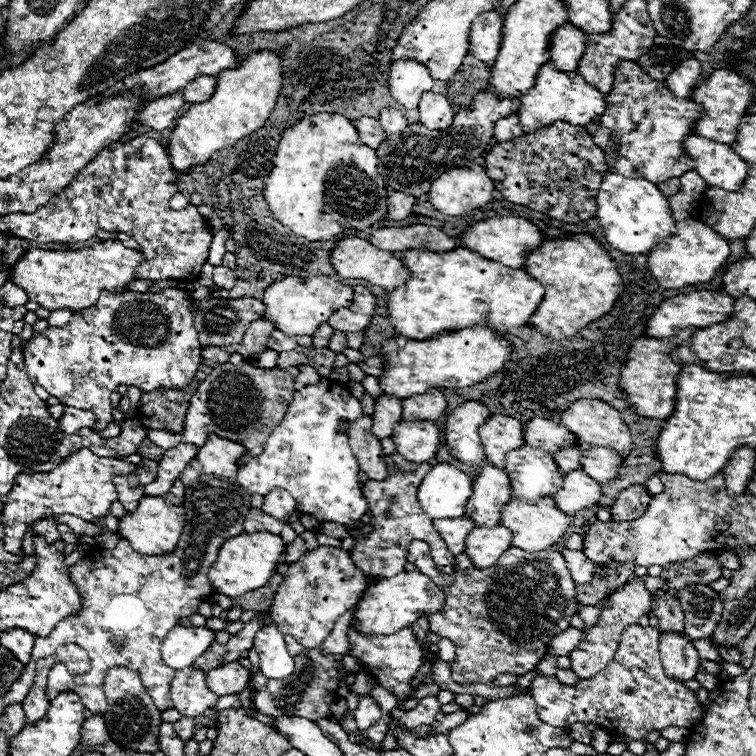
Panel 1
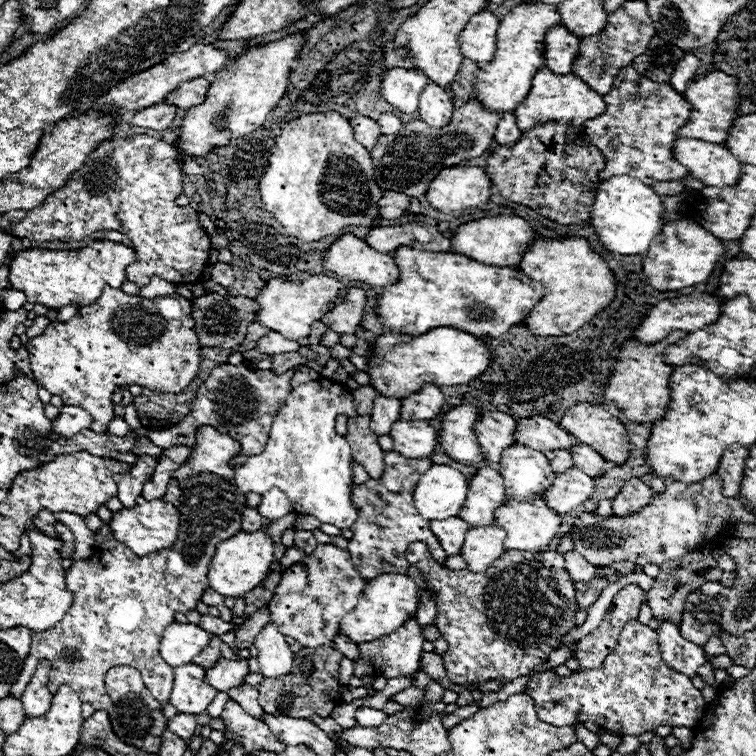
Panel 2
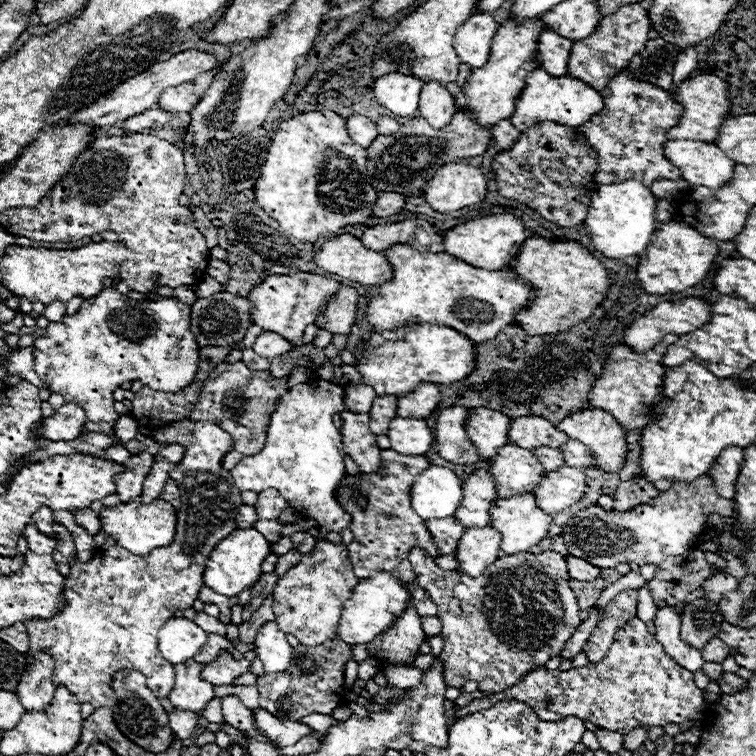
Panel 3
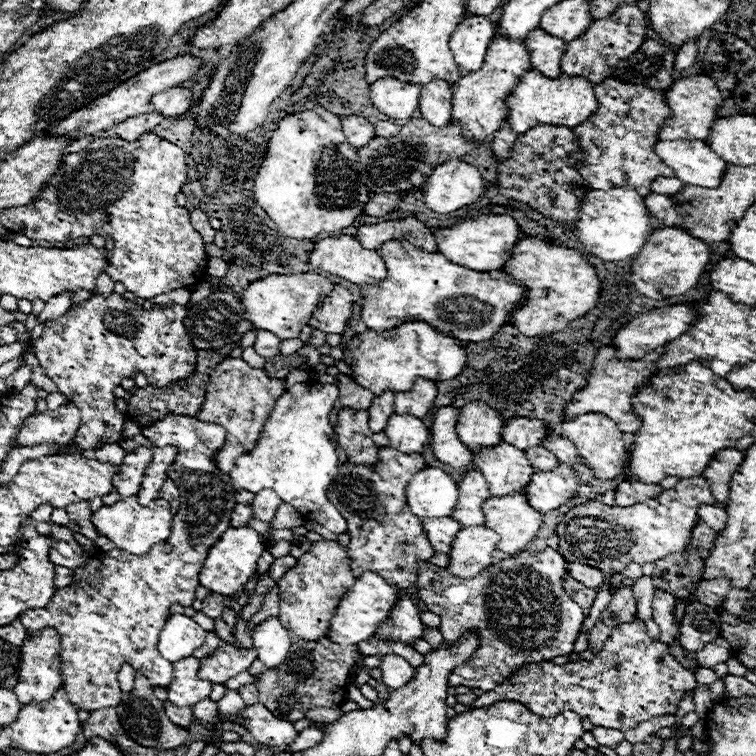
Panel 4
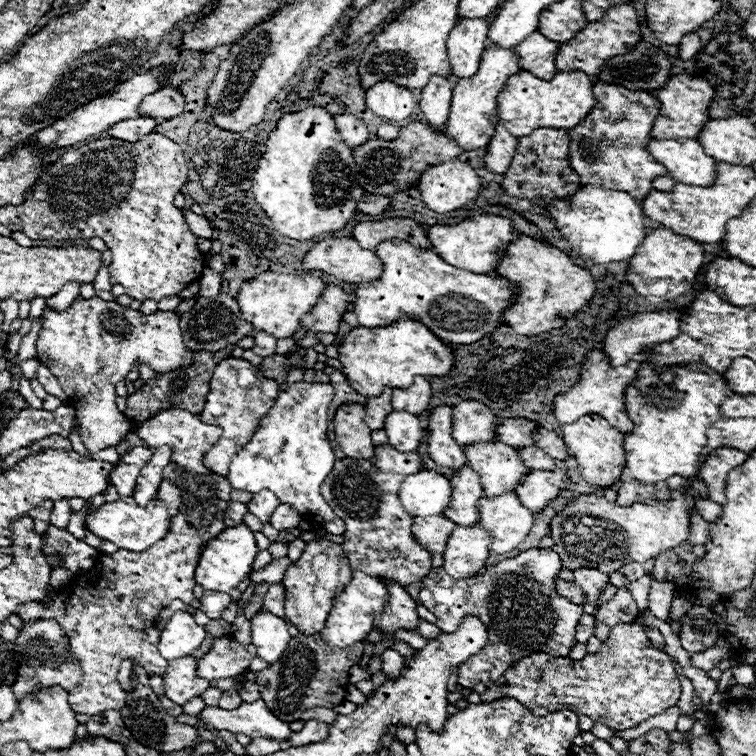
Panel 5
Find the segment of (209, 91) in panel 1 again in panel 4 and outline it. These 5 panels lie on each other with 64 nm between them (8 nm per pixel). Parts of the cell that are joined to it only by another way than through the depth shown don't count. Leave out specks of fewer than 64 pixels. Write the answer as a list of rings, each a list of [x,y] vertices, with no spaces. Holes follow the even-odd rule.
[[[178,86],[178,88],[168,88],[166,92],[160,92],[152,100],[152,110],[164,114],[164,116],[180,116],[190,108],[192,102],[192,90]]]

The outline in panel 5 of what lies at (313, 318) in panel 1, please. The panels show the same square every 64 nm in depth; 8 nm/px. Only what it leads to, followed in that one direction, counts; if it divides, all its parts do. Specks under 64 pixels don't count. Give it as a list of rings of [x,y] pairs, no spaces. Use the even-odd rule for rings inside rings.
[[[264,272],[258,278],[252,278],[242,284],[236,300],[242,310],[242,320],[250,322],[254,330],[270,332],[276,338],[292,338],[300,328],[300,318],[308,314],[322,292],[326,282],[318,276],[294,276],[294,274],[276,274]]]

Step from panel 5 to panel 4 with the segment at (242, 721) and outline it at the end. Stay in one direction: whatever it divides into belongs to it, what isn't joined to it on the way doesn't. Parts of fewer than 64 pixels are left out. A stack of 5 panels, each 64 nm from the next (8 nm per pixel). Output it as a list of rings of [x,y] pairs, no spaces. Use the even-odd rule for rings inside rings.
[[[262,704],[246,706],[244,720],[246,720],[244,728],[250,730],[252,736],[262,744],[288,746],[298,736],[298,732],[294,730],[294,724],[272,716],[270,710],[262,708]]]

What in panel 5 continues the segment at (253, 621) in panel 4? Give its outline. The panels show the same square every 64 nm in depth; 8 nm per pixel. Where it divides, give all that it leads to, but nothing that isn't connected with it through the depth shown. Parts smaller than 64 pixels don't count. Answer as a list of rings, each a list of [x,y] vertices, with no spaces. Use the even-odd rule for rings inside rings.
[[[270,584],[262,602],[262,612],[270,612],[282,618],[284,614],[284,586],[282,584]]]

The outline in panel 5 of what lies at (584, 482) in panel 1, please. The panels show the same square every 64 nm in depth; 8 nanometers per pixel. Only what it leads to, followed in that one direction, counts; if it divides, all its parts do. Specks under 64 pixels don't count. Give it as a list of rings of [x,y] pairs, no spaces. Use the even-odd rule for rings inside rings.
[[[564,470],[554,472],[530,472],[522,484],[514,490],[522,504],[532,512],[542,512],[550,502],[554,502],[568,484]]]

